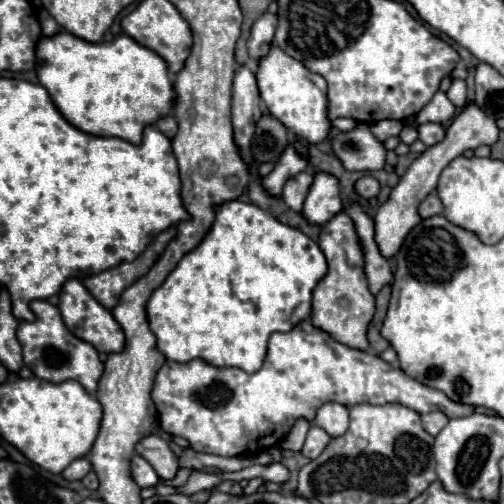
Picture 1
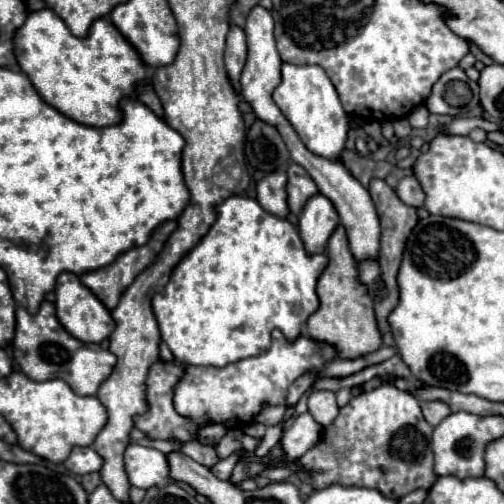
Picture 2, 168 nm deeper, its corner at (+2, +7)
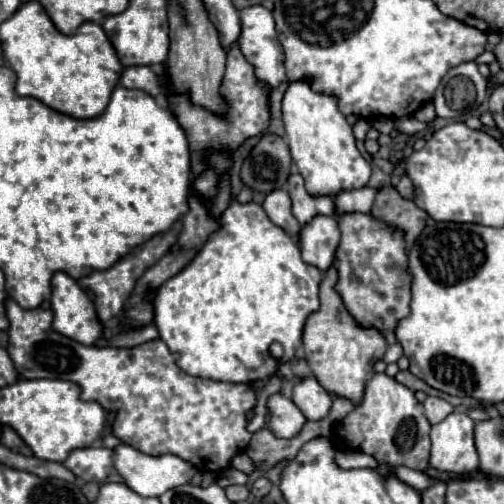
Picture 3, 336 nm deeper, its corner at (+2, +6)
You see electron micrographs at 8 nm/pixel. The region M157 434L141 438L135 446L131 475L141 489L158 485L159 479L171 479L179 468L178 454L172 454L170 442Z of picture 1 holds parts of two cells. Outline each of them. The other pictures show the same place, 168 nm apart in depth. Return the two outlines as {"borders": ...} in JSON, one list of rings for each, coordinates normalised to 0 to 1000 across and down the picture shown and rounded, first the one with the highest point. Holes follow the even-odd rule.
{"borders":[[[[312,861],[280,869],[268,885],[268,901],[276,901],[310,933],[315,950],[339,950],[355,929],[353,901],[341,901],[337,877],[323,873]]],[[[268,901],[260,915],[260,942],[280,970],[313,962],[315,944],[302,923],[276,901]]]]}

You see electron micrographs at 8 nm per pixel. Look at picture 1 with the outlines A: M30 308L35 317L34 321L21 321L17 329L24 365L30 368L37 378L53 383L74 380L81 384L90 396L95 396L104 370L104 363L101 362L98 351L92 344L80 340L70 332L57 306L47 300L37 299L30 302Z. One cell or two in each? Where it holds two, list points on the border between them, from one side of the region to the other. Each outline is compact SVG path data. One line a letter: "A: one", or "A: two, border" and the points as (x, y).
A: one

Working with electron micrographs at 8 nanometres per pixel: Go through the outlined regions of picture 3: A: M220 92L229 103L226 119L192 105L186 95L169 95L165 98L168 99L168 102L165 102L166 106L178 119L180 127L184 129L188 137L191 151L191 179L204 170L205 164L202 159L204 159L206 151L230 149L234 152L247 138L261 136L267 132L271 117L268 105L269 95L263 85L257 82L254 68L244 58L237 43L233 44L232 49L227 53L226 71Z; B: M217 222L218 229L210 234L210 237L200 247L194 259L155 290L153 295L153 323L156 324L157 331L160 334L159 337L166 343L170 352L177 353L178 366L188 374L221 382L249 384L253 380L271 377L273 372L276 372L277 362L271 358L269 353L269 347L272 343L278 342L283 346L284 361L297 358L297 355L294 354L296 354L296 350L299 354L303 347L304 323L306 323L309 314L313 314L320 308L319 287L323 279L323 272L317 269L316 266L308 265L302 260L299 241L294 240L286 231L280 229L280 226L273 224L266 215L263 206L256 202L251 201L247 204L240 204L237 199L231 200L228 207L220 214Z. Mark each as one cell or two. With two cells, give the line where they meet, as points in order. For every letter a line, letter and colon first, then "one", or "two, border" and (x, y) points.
A: one
B: one

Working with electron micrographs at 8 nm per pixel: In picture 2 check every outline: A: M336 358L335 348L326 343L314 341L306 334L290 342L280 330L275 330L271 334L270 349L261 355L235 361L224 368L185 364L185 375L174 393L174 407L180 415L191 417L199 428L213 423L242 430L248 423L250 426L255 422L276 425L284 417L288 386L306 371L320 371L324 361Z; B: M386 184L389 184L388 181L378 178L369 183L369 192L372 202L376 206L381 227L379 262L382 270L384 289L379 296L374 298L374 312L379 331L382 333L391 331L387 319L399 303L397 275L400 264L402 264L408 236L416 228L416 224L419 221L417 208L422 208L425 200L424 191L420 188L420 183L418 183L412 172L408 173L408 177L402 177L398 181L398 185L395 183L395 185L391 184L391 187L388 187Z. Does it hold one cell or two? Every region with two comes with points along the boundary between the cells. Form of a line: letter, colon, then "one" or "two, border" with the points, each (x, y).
A: two, border (284, 405), (264, 402), (253, 417), (255, 421)
B: two, border (394, 185), (395, 194), (405, 204), (410, 204), (416, 208)

